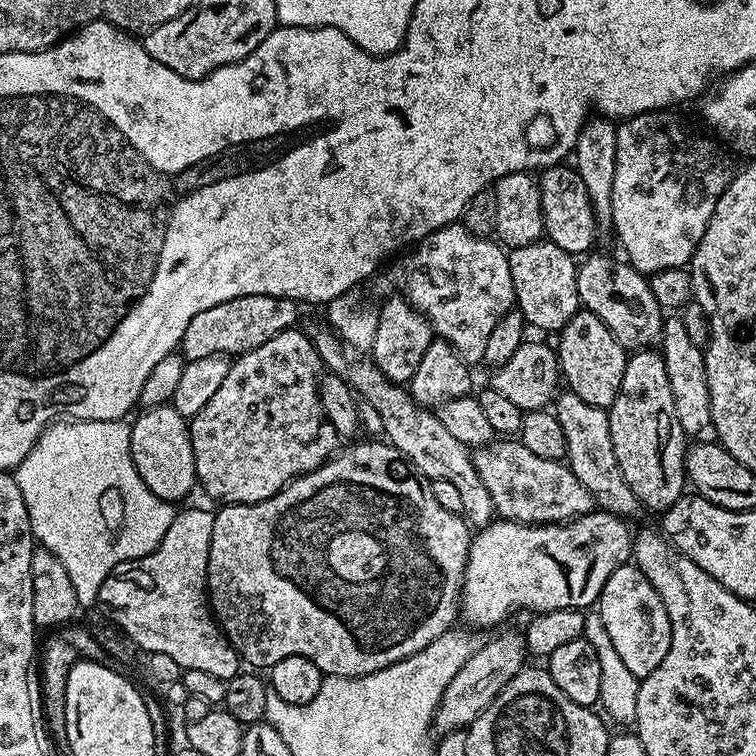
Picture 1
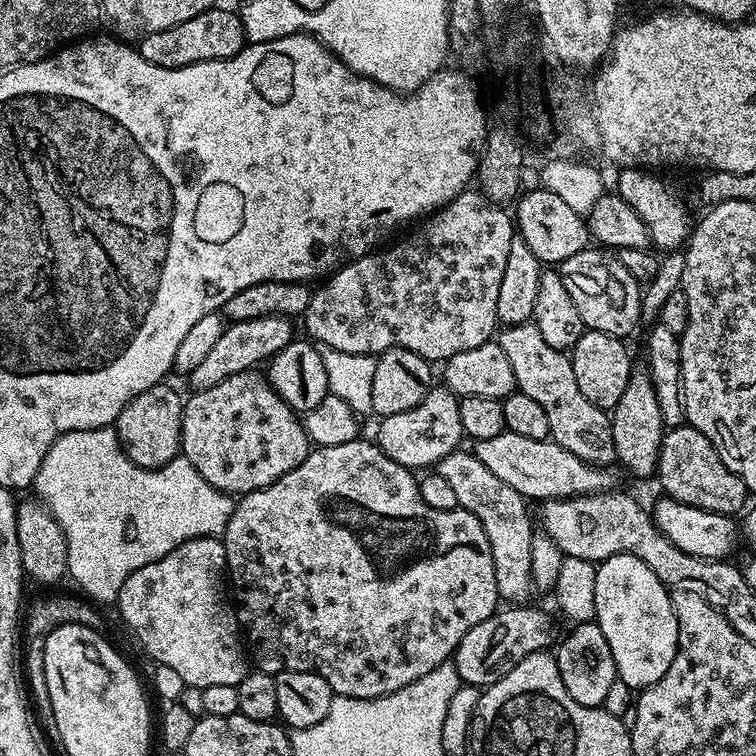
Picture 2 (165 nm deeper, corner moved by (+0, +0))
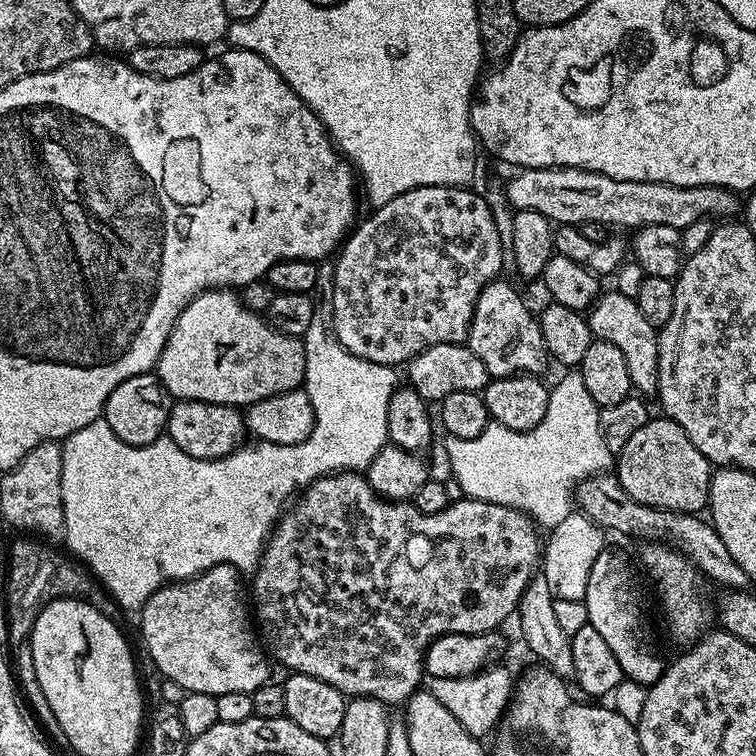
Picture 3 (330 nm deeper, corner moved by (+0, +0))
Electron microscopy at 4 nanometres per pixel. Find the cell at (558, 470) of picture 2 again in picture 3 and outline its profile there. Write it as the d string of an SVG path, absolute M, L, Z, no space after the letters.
M612 474L590 476L587 480L580 481L574 500L585 516L605 530L613 528L624 536L638 536L641 540L663 542L683 552L705 577L708 575L710 579L726 584L724 586L727 589L744 590L749 587L746 570L742 570L742 566L734 562L730 550L726 550L722 538L718 538L711 523L699 515L691 512L665 512L663 508L651 508L642 502L634 502L634 498L630 498L630 494L622 490L622 486Z

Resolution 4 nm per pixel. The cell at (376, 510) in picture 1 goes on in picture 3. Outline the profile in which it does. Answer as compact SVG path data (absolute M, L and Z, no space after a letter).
M338 472L312 481L303 489L299 497L300 504L293 503L277 520L272 535L266 541L262 559L256 565L254 575L251 577L253 580L252 588L250 584L250 600L254 605L254 620L258 625L263 647L270 656L272 651L271 659L285 664L289 673L301 672L334 686L339 692L343 692L345 697L369 696L371 700L385 706L403 705L408 697L421 687L420 679L425 679L422 657L436 637L447 636L449 632L458 634L495 632L501 627L499 624L506 623L511 616L513 619L520 598L542 560L542 536L539 536L541 533L533 517L526 512L481 500L459 499L453 499L448 508L438 514L424 516L416 509L415 503L389 502L384 497L377 496L376 491L360 472Z

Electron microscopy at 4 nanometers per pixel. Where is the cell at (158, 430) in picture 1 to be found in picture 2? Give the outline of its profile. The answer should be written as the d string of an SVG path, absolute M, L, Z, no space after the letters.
M161 382L150 386L135 398L118 414L116 436L120 439L120 447L134 462L143 468L161 468L166 466L174 457L181 455L180 435L182 434L182 414L184 400L168 382Z

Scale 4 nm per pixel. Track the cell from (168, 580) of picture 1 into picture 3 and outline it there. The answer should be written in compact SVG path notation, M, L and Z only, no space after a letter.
M219 564L193 576L191 580L165 584L139 609L140 632L144 635L148 656L156 663L164 680L178 682L178 686L182 686L185 692L210 694L215 697L253 692L258 690L258 686L269 683L269 661L258 643L258 636L250 619L250 608L246 603L246 588L245 585L244 588L240 585L240 579L242 573L239 568L232 564Z

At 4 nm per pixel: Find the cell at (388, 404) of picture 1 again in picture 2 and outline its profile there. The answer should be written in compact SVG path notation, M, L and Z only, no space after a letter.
M457 450L440 460L440 476L446 478L447 484L454 489L457 505L474 514L474 518L482 522L482 530L486 530L490 554L494 558L494 582L498 586L501 601L527 601L524 599L527 598L528 592L533 591L530 548L534 520L533 517L532 520L528 517L529 505L525 497L520 496L518 490L514 490L514 486L506 486L506 482L486 470L486 466L482 466L480 459L471 451L464 451Z

